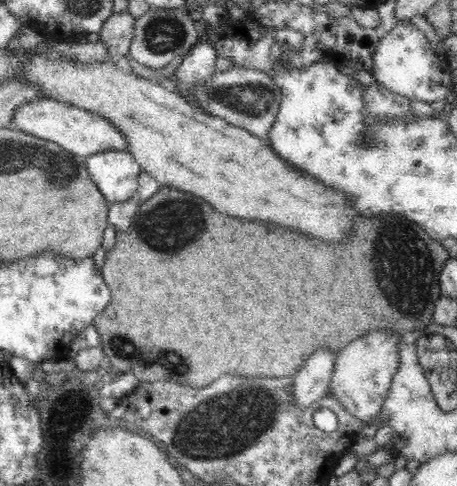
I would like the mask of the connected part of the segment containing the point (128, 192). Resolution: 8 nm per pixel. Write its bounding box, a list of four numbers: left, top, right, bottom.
[86,149,141,204]

